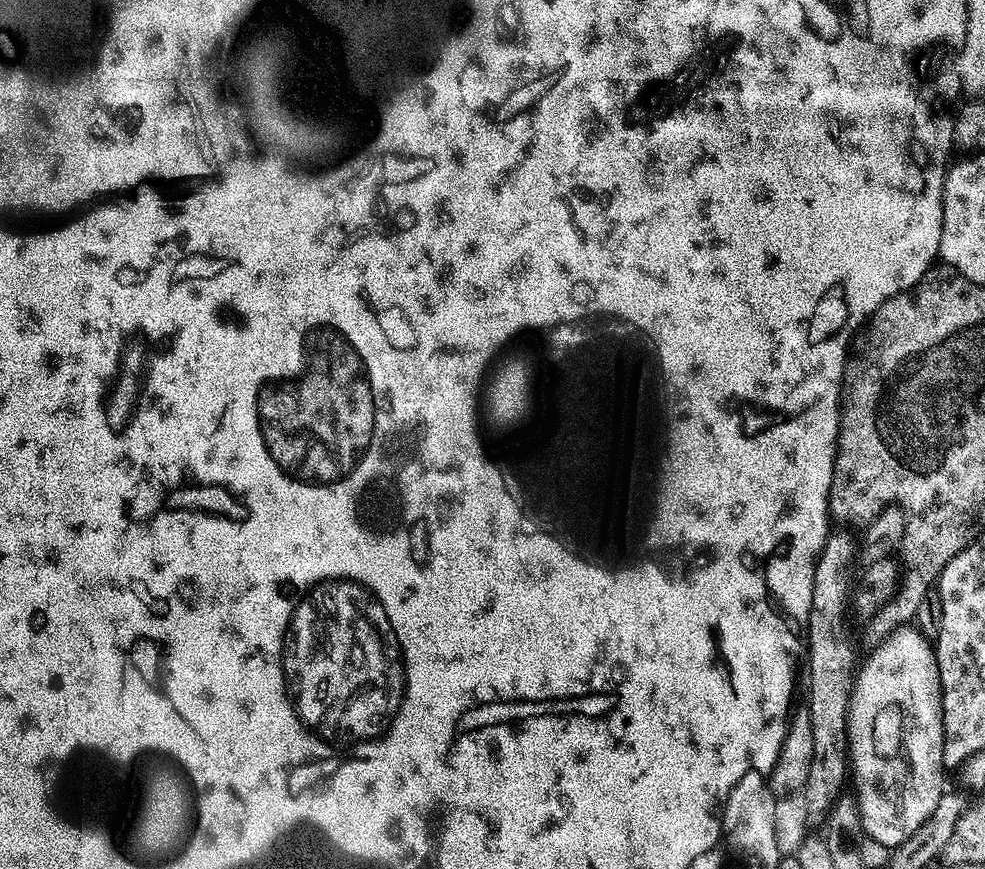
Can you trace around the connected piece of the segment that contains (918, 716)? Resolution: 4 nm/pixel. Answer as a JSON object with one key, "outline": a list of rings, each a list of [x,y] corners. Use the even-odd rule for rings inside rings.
{"outline":[[[915,626],[896,628],[878,647],[871,649],[867,654],[869,655],[868,661],[865,664],[863,661],[859,667],[848,707],[848,755],[854,776],[856,772],[856,788],[854,787],[854,790],[860,801],[860,821],[864,826],[864,836],[876,839],[882,845],[893,850],[906,842],[924,822],[931,818],[935,813],[938,800],[946,791],[946,785],[944,785],[944,775],[946,775],[944,767],[944,707],[940,701],[940,671],[933,645]]]}

